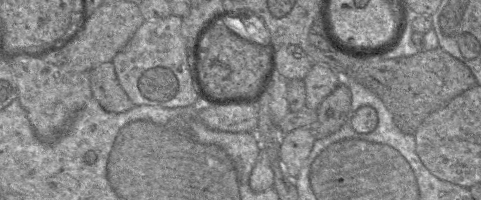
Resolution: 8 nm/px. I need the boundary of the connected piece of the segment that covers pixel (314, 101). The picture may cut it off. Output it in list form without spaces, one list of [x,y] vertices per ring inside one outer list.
[[[313,63],[303,81],[305,107],[317,109],[323,99],[342,83],[342,77],[327,65]]]

